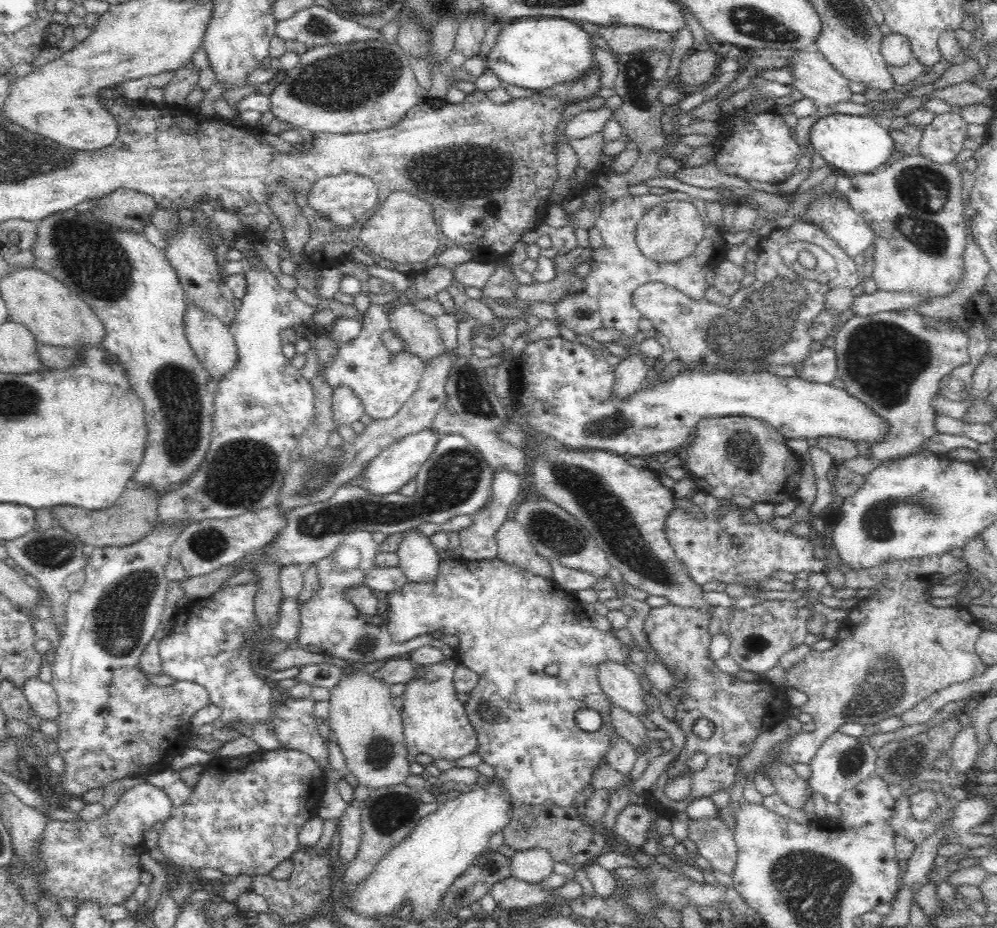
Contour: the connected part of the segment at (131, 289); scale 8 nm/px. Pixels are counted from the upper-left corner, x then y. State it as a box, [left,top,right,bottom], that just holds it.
[32,207,217,499]

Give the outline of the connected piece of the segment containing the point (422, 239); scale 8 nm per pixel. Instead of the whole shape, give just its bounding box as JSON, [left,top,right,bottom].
[359,191,440,264]

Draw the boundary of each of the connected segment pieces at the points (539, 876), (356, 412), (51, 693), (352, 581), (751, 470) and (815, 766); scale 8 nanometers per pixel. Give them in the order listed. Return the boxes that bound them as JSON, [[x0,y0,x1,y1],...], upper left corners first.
[[511,848,554,883],[332,386,365,430],[24,677,59,722],[297,530,433,666],[686,416,802,505],[807,731,877,804]]

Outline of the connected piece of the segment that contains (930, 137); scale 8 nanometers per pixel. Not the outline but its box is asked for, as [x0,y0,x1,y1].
[920,111,968,164]

